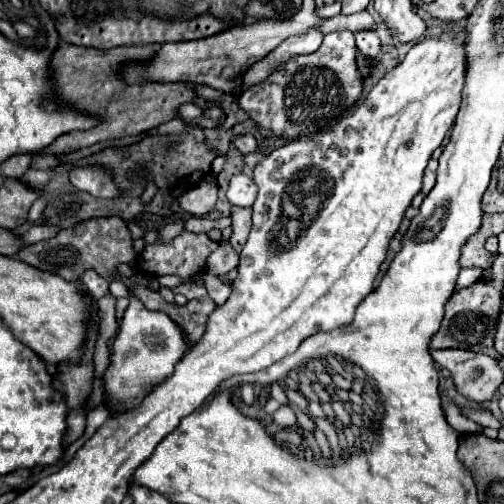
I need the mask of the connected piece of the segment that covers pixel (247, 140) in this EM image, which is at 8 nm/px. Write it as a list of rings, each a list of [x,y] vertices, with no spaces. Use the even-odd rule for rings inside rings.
[[[251,132],[235,136],[233,144],[241,154],[251,154],[251,152],[257,152],[257,148],[259,148],[259,144],[257,144],[257,140],[255,140],[255,136]]]

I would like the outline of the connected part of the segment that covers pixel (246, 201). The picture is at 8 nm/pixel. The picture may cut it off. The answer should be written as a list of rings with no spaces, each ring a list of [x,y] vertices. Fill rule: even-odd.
[[[237,174],[231,178],[229,182],[229,202],[233,206],[241,206],[241,208],[247,208],[247,206],[253,206],[257,198],[257,186],[251,178],[247,178],[245,174]]]

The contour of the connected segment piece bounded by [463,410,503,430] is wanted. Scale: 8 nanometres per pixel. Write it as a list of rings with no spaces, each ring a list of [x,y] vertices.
[[[463,410],[463,414],[481,426],[489,426],[489,428],[497,428],[497,430],[503,428],[503,424],[489,410]]]

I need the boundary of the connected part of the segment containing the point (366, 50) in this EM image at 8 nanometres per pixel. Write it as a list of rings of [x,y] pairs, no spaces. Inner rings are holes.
[[[361,30],[355,32],[355,40],[357,40],[357,48],[363,56],[367,58],[377,58],[381,54],[381,46],[379,46],[379,38],[377,32],[373,30]]]

